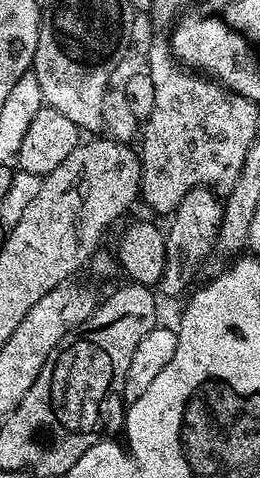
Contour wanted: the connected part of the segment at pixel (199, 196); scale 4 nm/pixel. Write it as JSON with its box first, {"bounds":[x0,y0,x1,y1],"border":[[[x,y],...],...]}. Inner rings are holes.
{"bounds":[160,186,223,298],"border":[[[197,186],[189,190],[184,200],[180,200],[180,204],[174,209],[169,219],[170,230],[165,231],[166,267],[160,283],[160,290],[163,290],[168,297],[174,298],[182,293],[185,295],[191,289],[190,281],[193,280],[198,265],[209,256],[210,249],[212,251],[215,249],[218,229],[222,223],[222,208],[223,203],[219,195],[215,194],[210,187]]]}

